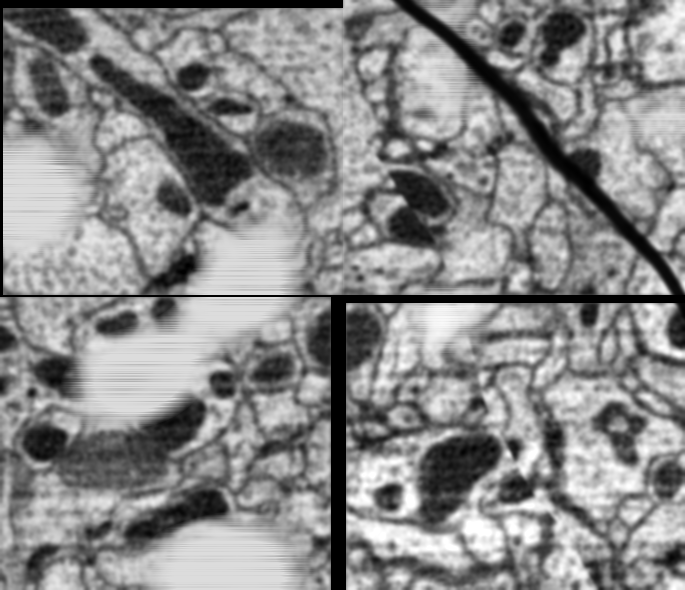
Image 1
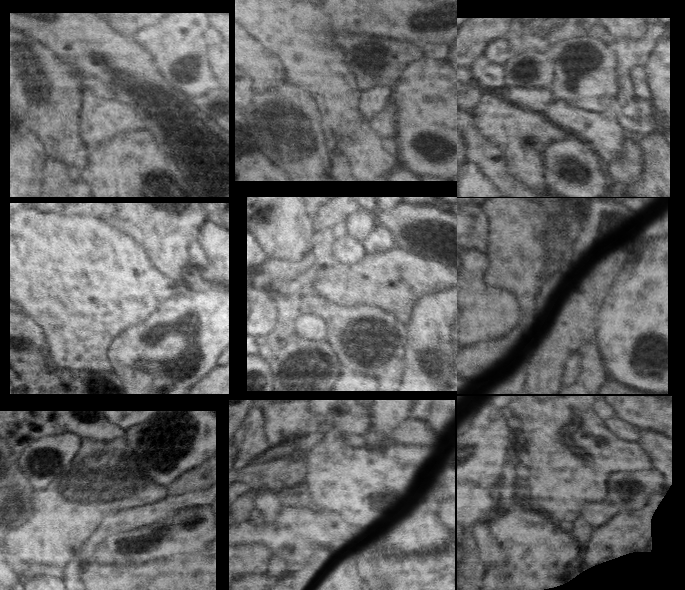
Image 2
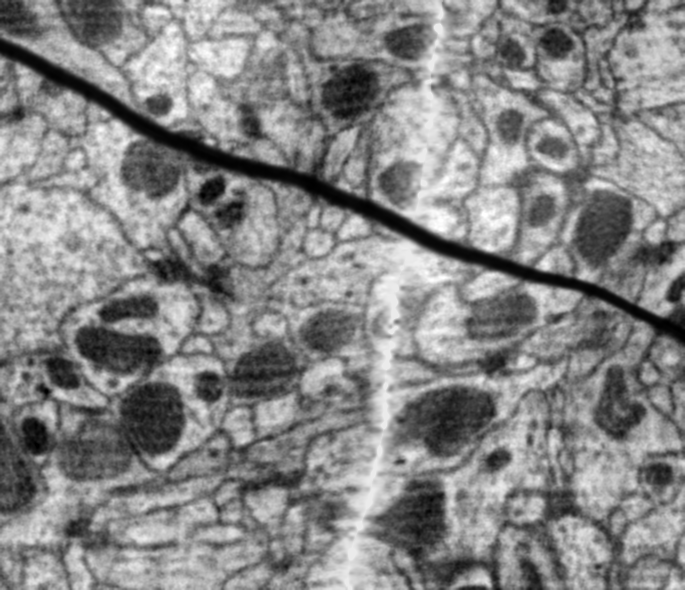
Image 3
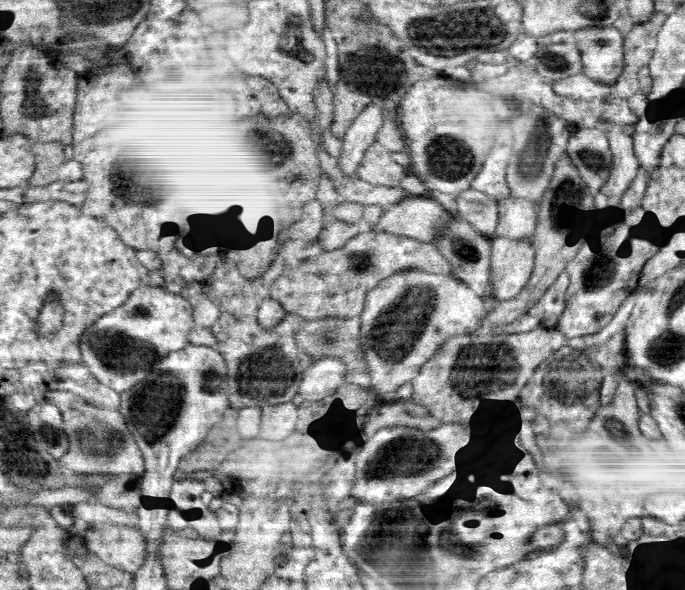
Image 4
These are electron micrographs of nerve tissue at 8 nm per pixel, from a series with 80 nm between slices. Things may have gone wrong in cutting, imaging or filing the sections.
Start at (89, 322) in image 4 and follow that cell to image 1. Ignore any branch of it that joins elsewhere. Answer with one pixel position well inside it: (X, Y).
(72, 271)

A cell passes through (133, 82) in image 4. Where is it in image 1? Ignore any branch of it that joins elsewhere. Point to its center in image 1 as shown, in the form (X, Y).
(115, 126)

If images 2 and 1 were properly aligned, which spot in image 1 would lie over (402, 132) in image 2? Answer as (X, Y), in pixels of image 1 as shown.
(399, 103)

